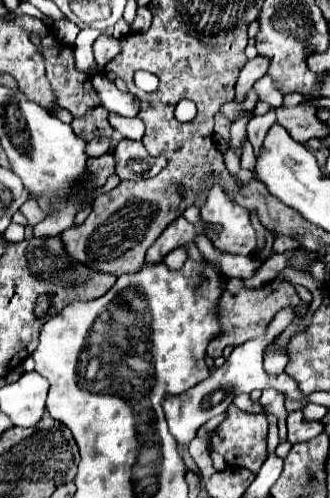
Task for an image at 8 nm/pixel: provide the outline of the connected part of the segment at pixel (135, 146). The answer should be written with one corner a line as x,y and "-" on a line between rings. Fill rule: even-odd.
120,140
114,148
114,158
116,158
116,174
122,180
146,180
154,178
164,166
164,158
154,158
146,152
142,142
136,140

